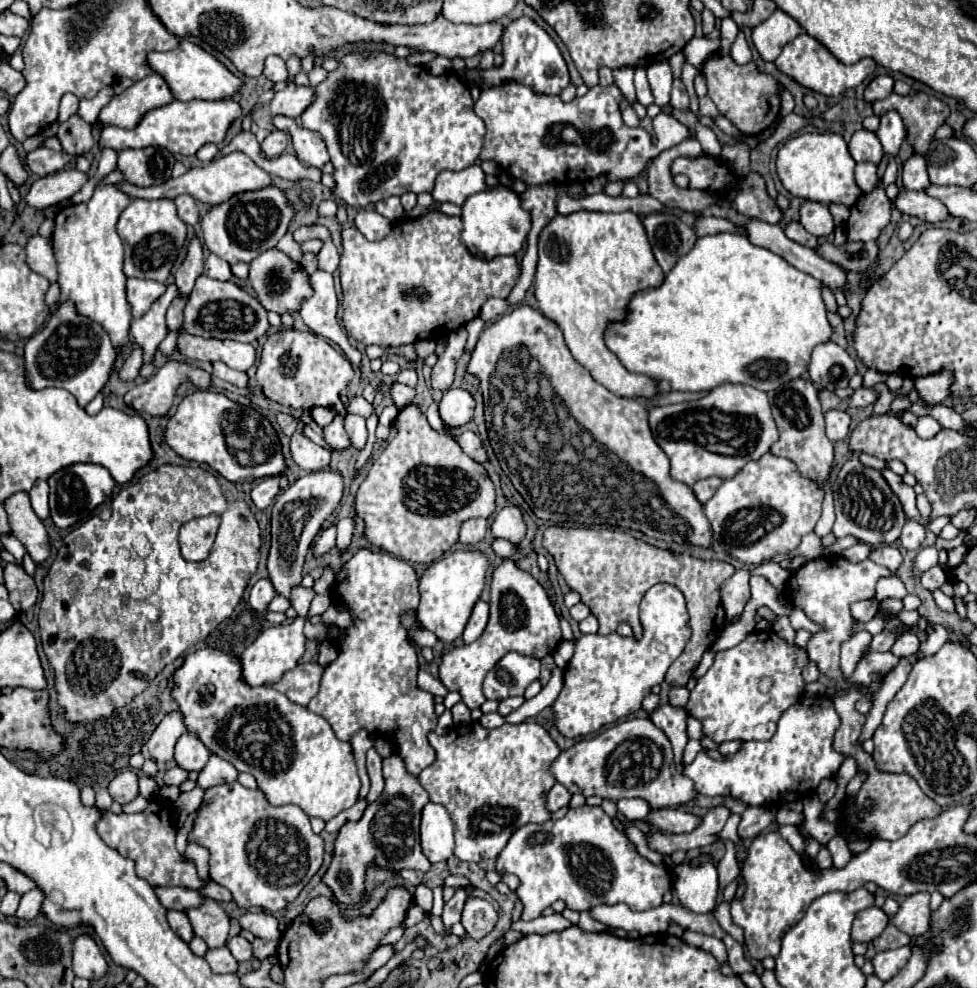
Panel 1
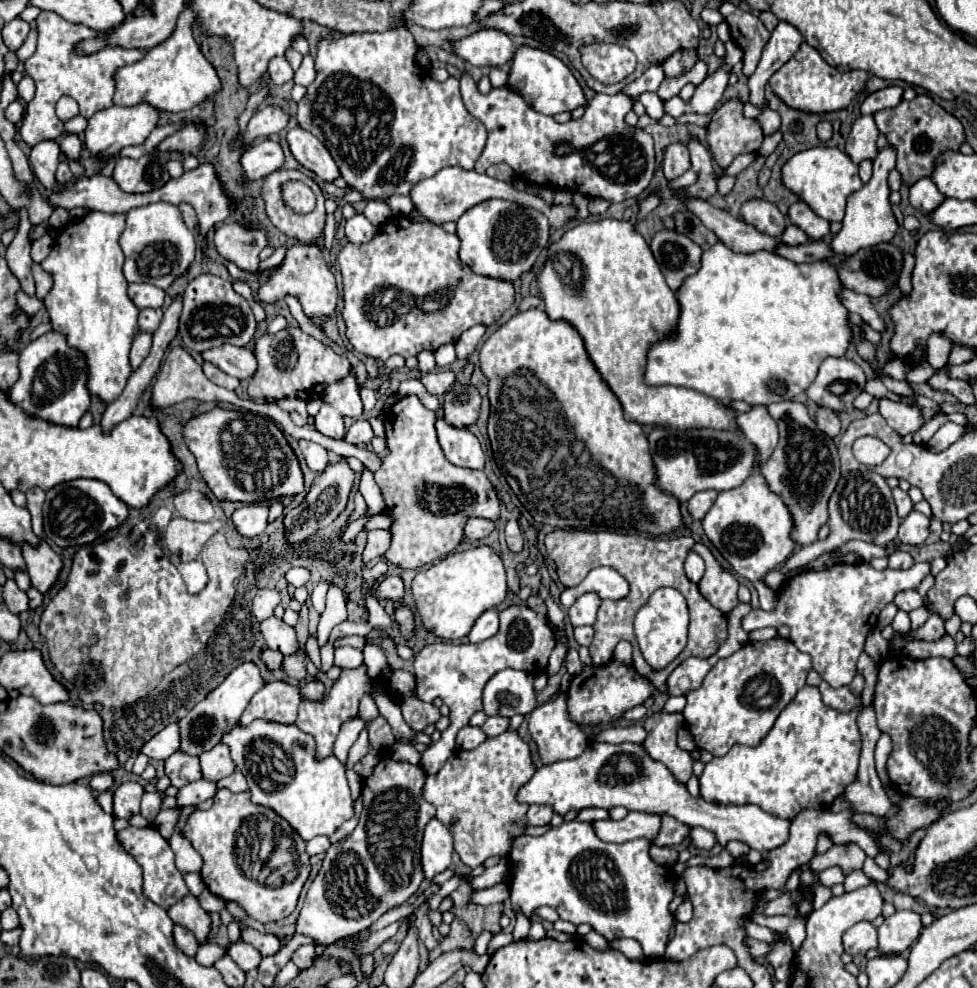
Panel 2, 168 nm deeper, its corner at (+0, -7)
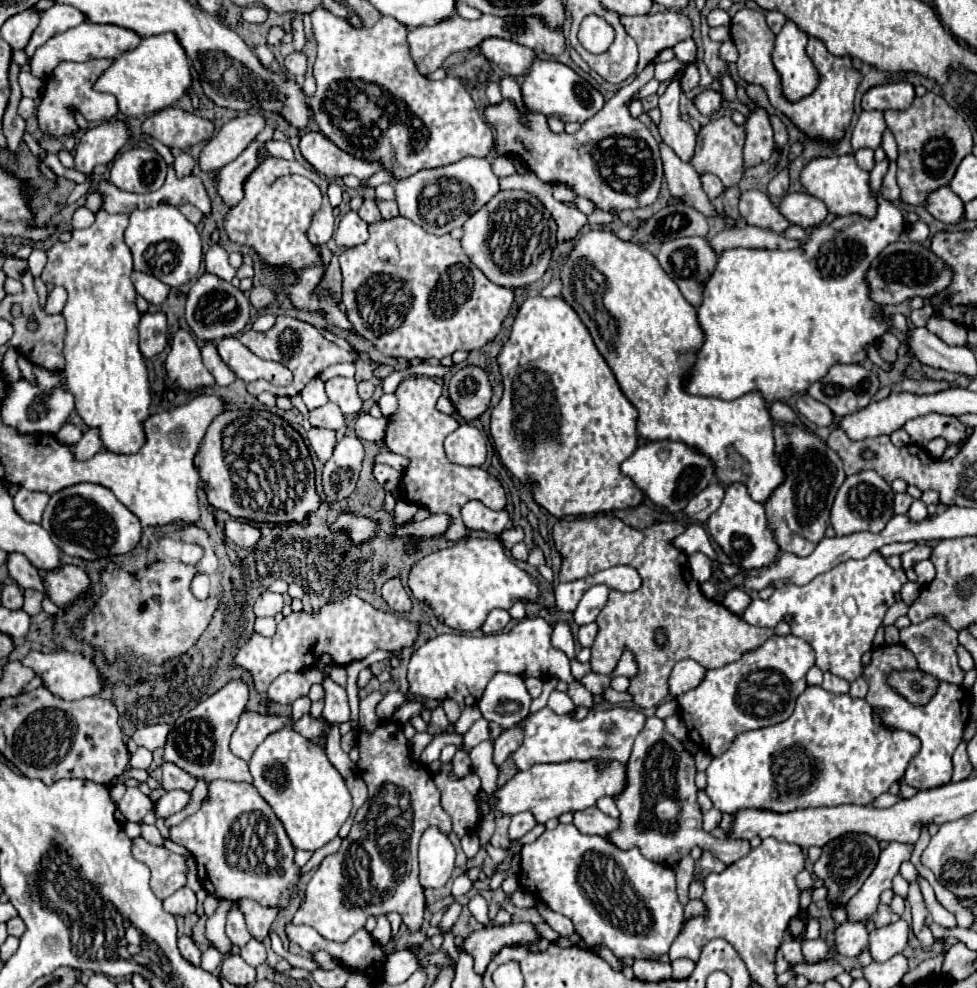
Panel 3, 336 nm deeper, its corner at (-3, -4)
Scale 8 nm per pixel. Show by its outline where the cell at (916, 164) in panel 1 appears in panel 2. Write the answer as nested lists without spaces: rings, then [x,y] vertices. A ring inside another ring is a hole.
[[[920,179],[910,187],[910,203],[920,213],[932,213],[946,197],[938,191],[932,179]]]

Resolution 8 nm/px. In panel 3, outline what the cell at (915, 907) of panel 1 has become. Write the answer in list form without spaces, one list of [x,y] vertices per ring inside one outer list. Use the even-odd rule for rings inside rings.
[[[903,918],[883,928],[875,928],[869,934],[869,952],[873,960],[885,962],[895,954],[903,952],[909,944],[909,934],[911,934],[911,926]]]

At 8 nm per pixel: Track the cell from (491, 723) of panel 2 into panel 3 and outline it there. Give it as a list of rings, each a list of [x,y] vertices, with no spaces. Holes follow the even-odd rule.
[[[477,720],[473,726],[471,726],[471,730],[465,734],[465,738],[463,738],[463,748],[465,750],[471,750],[473,746],[477,746],[479,742],[483,742],[483,740],[495,740],[499,734],[503,732],[503,728],[499,728],[499,724],[491,724],[489,720]]]

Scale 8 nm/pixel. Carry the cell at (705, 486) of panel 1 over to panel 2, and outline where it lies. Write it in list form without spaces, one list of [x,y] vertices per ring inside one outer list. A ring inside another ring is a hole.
[[[700,491],[700,493],[696,493],[696,495],[688,501],[688,513],[692,515],[692,519],[700,521],[700,519],[710,511],[710,507],[714,505],[716,495],[718,495],[716,491]]]

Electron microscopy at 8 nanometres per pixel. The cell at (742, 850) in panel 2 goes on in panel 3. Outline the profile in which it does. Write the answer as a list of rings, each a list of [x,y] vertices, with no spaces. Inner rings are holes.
[[[649,716],[643,730],[635,738],[633,754],[627,762],[627,786],[623,794],[615,798],[621,812],[621,828],[607,838],[623,850],[637,846],[645,858],[667,866],[687,856],[693,846],[709,850],[727,866],[747,856],[751,850],[747,840],[713,838],[701,828],[695,772],[693,756],[665,730],[665,722],[661,718]]]

